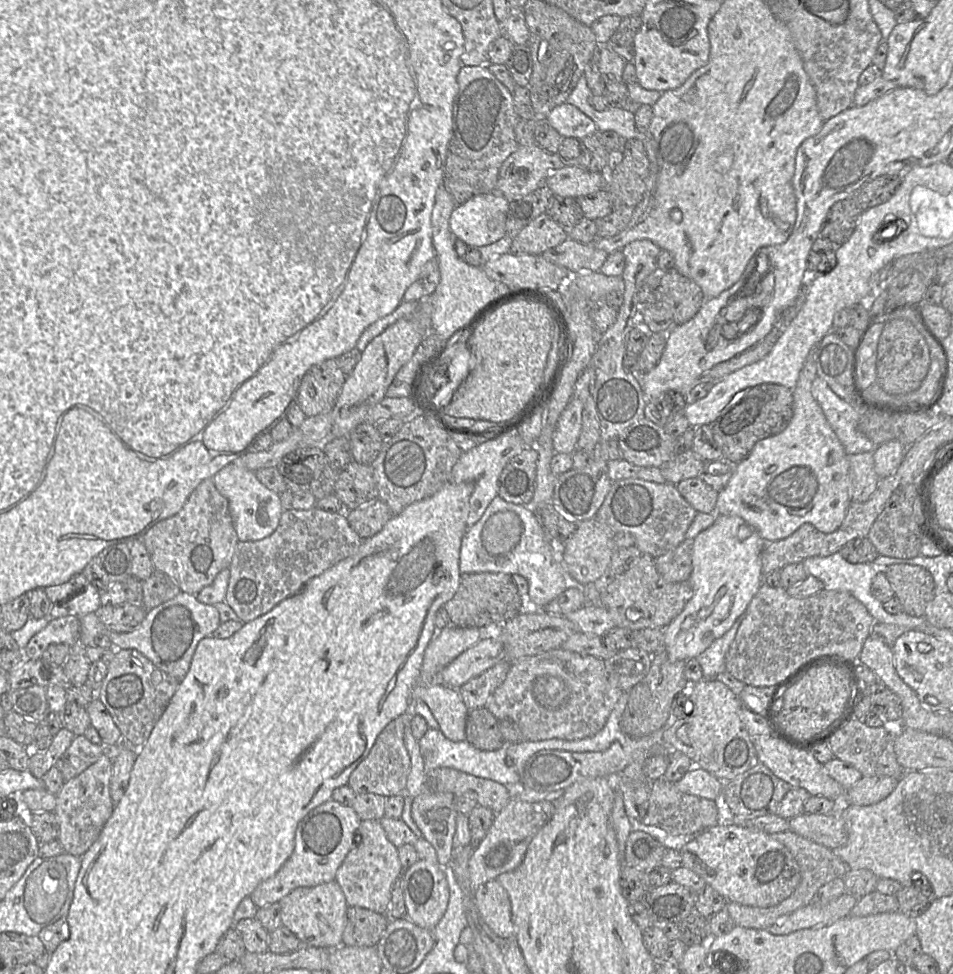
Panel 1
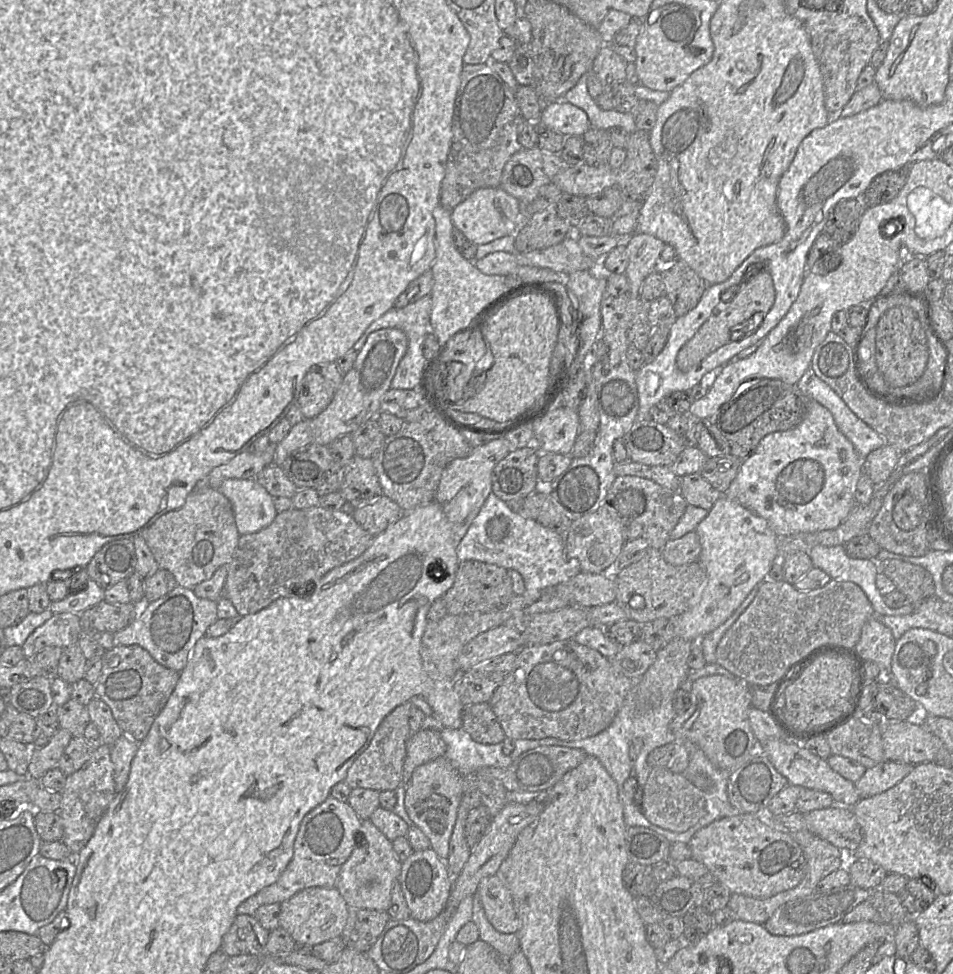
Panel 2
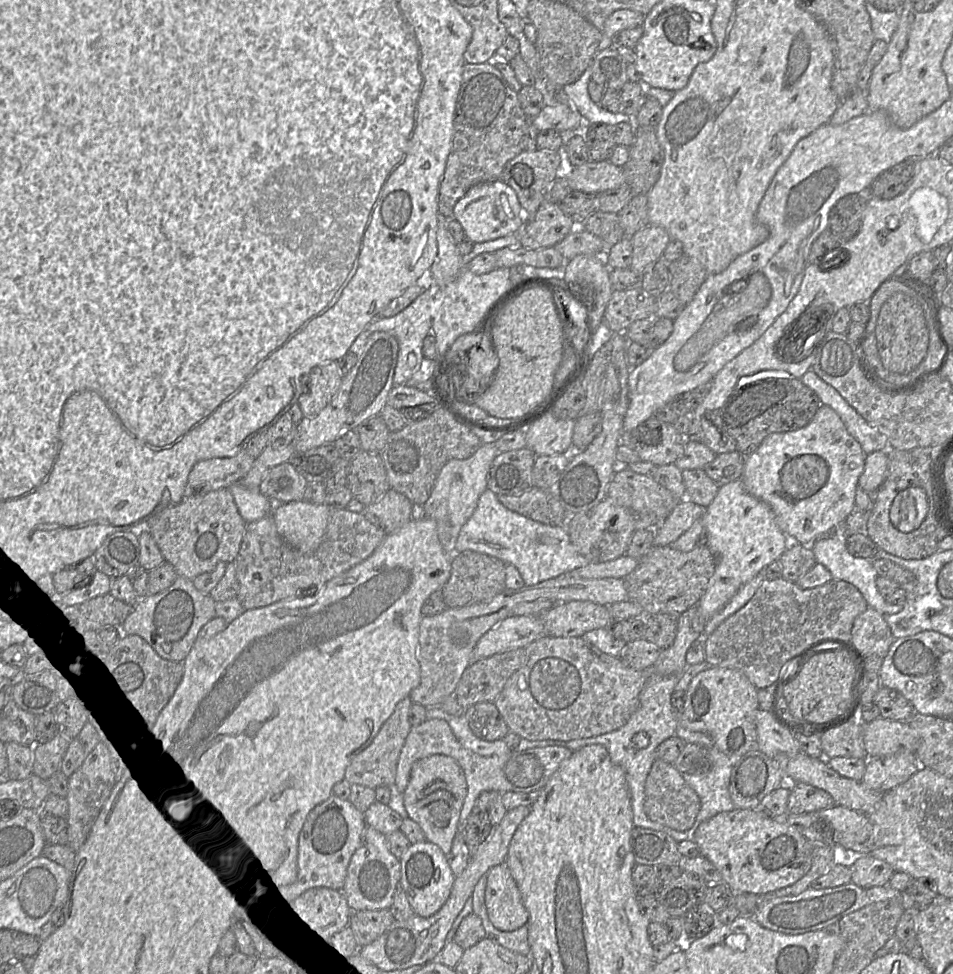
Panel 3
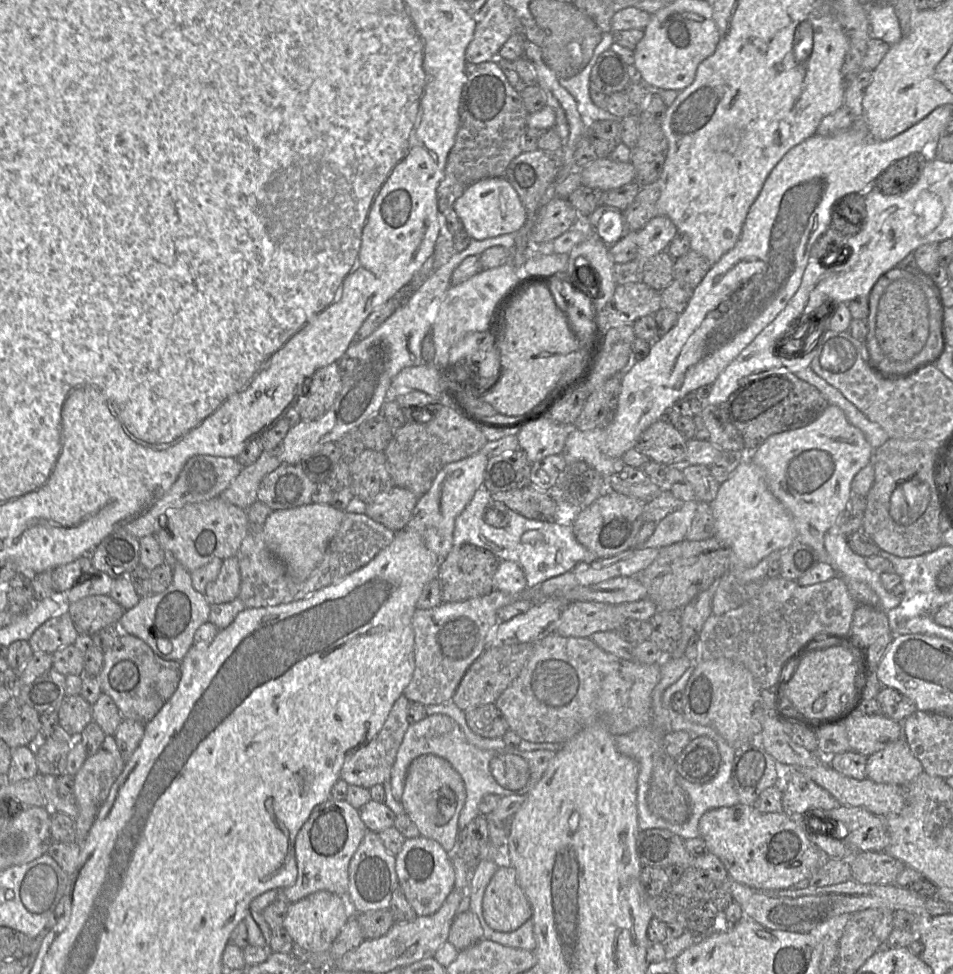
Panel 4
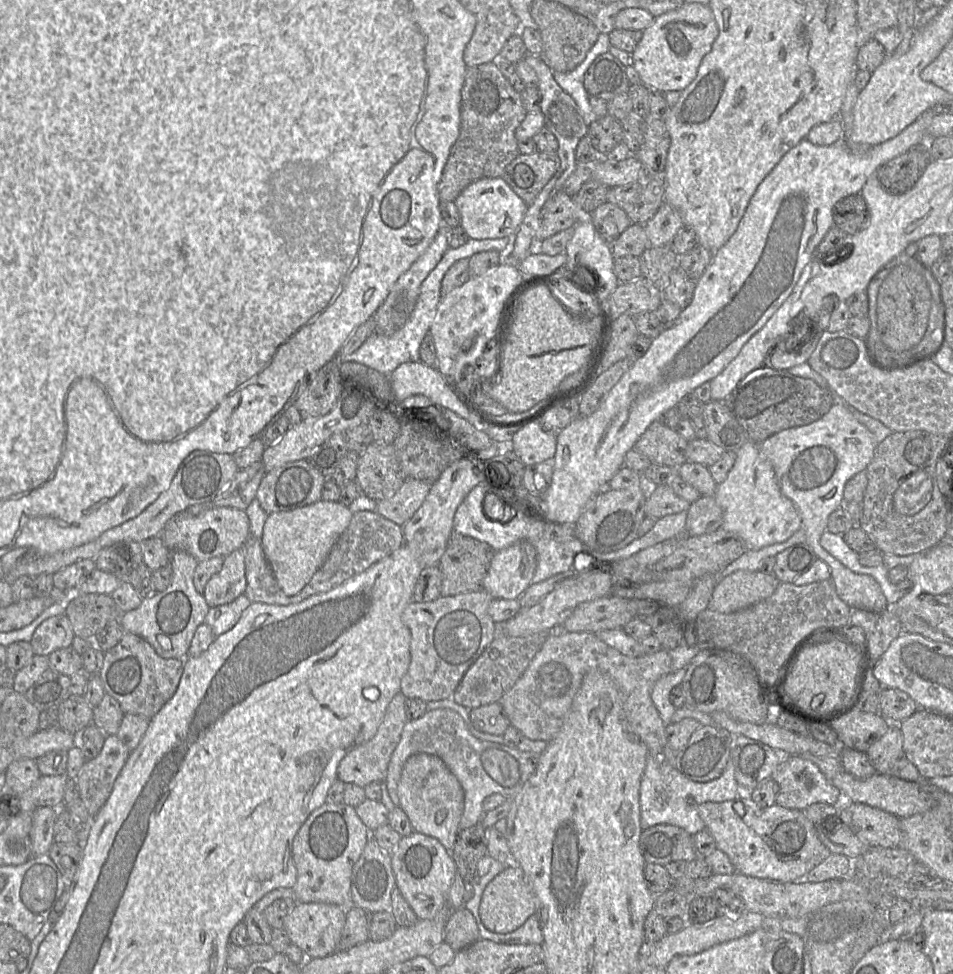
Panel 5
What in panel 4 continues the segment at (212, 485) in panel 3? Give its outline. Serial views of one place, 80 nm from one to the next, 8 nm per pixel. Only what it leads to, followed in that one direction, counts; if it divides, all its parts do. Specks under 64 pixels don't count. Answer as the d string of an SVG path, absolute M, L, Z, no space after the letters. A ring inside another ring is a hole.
M196 455L190 458L179 473L169 491L143 516L125 525L122 530L137 539L154 535L156 523L167 510L178 509L186 504L220 497L231 482L240 474L241 464L234 457Z

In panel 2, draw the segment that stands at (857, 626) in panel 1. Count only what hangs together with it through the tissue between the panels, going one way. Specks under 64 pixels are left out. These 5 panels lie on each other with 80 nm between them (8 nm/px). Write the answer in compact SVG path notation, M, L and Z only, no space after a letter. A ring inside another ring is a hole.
M831 579L825 586L811 591L797 590L786 581L763 581L752 603L725 632L716 648L716 663L750 686L767 686L809 654L826 647L854 651L863 625L875 615L868 597L860 586L850 581Z

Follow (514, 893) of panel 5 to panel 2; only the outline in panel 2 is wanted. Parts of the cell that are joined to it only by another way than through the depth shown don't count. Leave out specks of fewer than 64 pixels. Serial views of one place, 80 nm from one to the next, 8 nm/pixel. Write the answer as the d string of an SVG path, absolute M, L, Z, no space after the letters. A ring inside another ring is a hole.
M496 874L483 878L475 894L481 901L487 920L496 931L512 934L521 929L510 891Z

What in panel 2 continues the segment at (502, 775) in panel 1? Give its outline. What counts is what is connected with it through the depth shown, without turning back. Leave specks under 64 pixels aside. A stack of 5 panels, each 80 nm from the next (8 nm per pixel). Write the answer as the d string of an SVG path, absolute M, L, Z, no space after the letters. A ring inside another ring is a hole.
M434 715L425 717L422 728L440 732L446 744L444 757L461 775L472 775L487 767L508 767L513 761L503 753L503 742L478 743L462 728L445 727Z

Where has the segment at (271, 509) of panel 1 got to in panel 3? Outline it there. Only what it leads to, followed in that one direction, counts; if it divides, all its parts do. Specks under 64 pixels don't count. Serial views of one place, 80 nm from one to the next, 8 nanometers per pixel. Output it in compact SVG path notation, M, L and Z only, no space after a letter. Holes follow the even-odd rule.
M239 482L223 489L230 490L237 509L247 524L271 515L271 501L259 490L248 489Z

